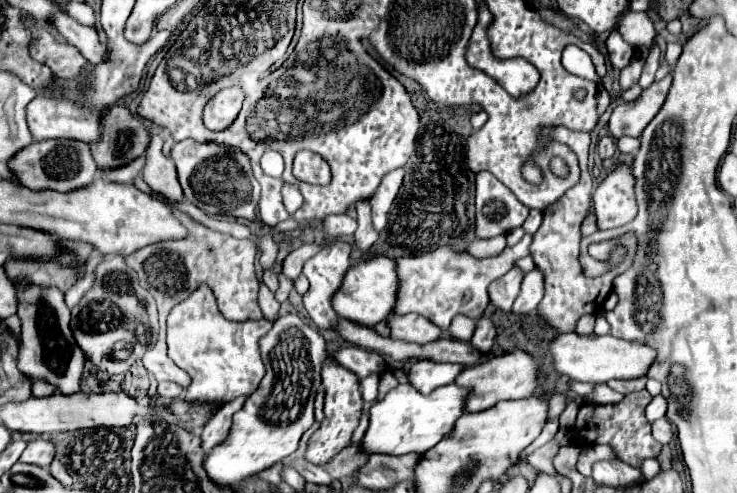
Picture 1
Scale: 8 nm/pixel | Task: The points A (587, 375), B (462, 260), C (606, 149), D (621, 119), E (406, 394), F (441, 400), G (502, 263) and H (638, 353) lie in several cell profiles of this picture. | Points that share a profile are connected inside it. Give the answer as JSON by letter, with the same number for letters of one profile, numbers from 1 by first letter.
{"A":1,"B":2,"C":3,"D":4,"E":5,"F":5,"G":2,"H":1}

